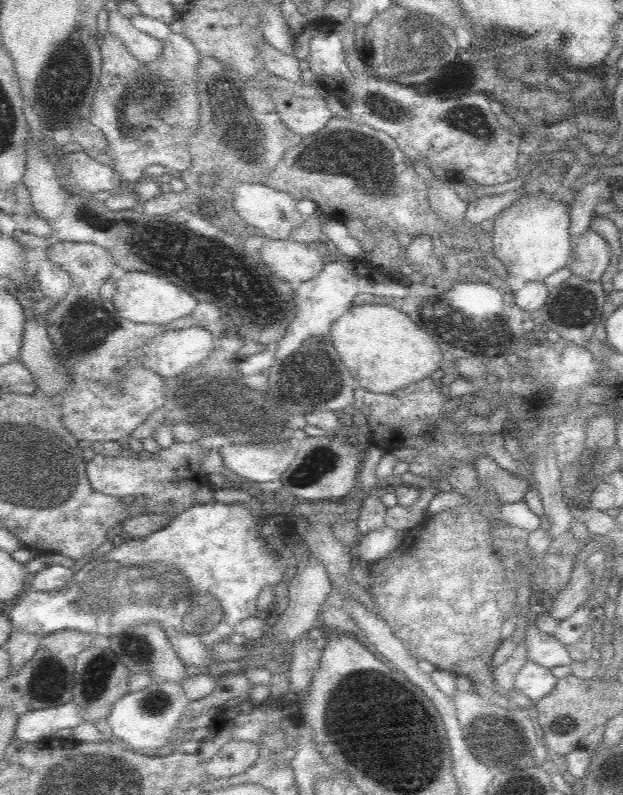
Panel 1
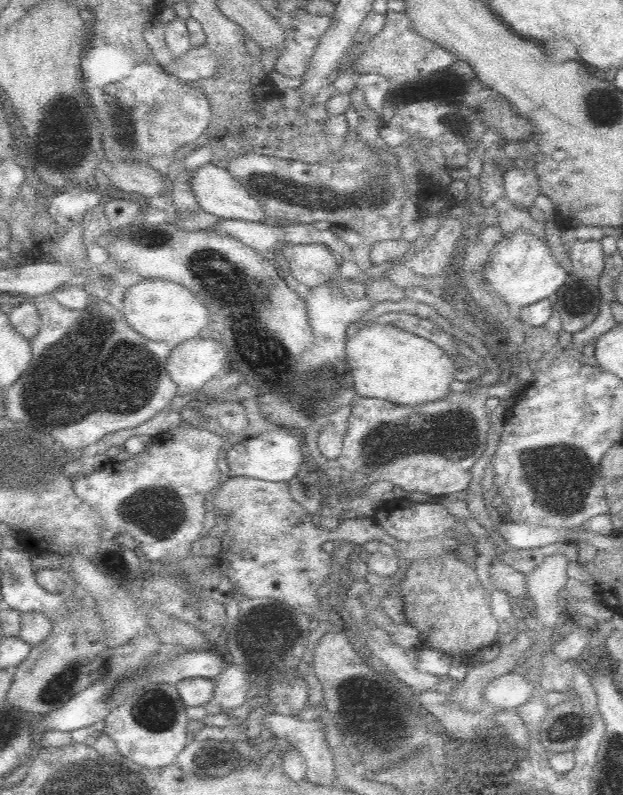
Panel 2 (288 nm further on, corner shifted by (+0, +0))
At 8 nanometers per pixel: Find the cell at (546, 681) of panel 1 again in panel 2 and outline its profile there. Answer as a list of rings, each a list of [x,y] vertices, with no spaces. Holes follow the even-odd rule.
[[[508,672],[502,678],[496,678],[486,684],[484,700],[492,708],[516,708],[520,704],[526,704],[528,698],[534,696],[534,686],[522,672]]]

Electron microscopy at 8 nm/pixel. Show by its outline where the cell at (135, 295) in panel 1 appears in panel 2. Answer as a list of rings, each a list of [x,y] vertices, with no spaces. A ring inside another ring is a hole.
[[[142,280],[128,288],[124,296],[124,314],[126,322],[146,336],[152,342],[168,342],[168,344],[182,344],[192,338],[204,336],[206,328],[210,328],[212,314],[210,310],[184,286],[170,282],[170,280]]]

